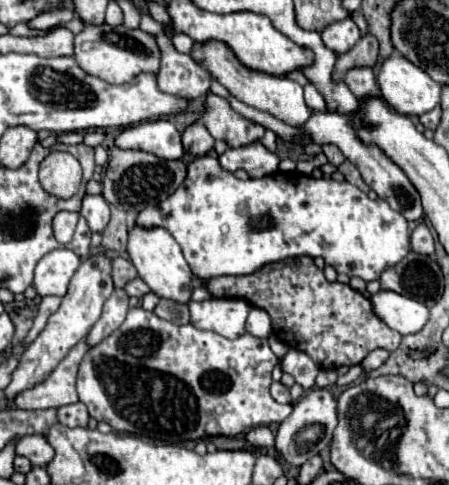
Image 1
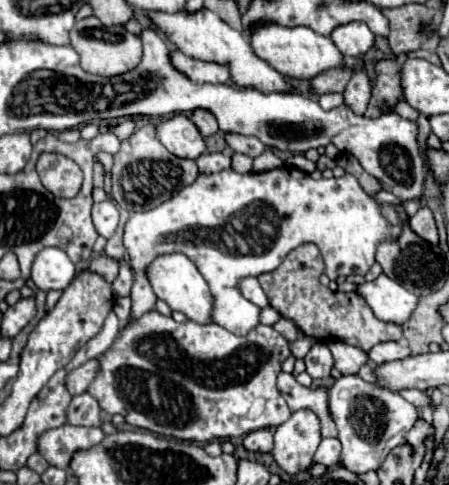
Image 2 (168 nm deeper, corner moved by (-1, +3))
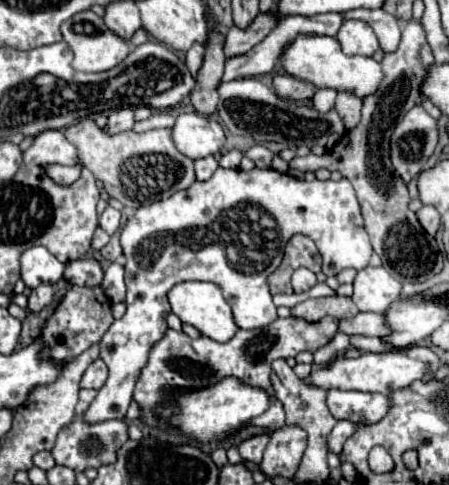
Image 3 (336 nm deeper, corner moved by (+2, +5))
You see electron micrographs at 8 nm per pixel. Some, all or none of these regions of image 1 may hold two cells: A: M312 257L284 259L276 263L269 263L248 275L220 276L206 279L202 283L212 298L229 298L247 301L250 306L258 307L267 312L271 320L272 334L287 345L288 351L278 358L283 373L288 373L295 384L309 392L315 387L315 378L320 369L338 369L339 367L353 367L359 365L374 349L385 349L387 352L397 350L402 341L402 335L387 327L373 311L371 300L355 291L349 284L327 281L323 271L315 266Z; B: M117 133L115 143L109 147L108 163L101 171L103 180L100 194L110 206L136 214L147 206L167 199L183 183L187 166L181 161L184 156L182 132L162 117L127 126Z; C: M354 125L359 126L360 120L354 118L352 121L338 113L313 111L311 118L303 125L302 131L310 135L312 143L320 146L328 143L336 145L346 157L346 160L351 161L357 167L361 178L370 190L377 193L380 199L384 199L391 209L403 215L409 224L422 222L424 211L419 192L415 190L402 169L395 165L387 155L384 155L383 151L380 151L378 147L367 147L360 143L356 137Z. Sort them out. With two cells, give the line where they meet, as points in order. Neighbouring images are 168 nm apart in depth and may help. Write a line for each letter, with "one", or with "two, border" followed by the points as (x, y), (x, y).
A: two, border (288, 348), (302, 350), (320, 368)
B: two, border (112, 146), (122, 149), (145, 150), (157, 154), (161, 158), (180, 160)
C: one

